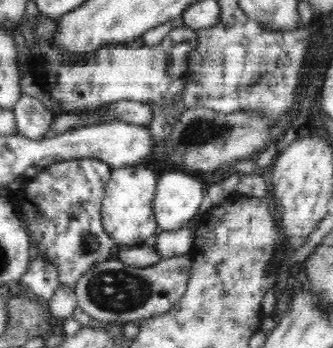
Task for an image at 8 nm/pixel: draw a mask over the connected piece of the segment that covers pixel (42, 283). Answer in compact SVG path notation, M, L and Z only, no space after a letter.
M38 256L30 262L19 281L24 288L29 288L33 294L41 296L46 301L59 287L57 267Z

